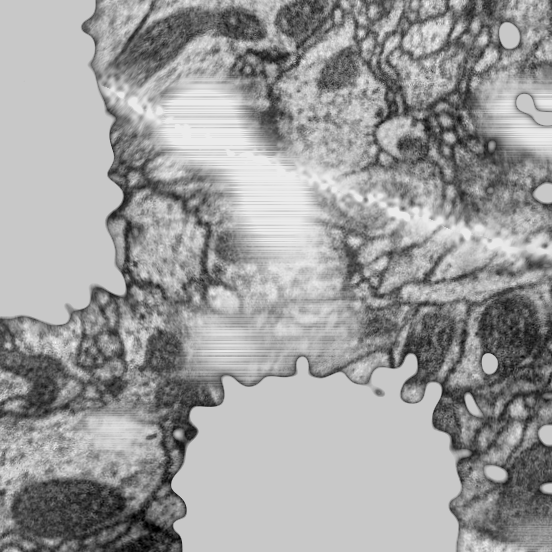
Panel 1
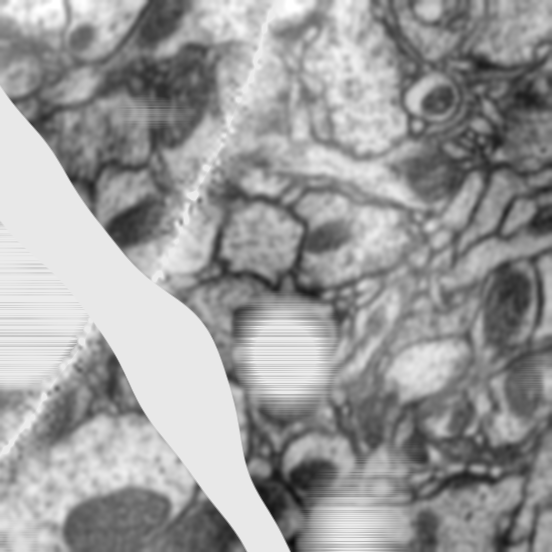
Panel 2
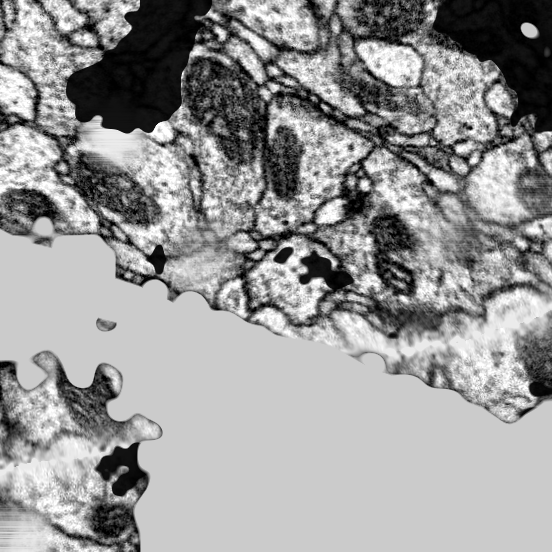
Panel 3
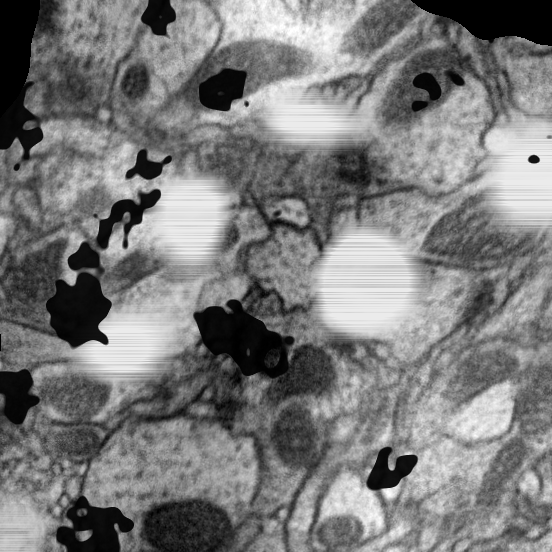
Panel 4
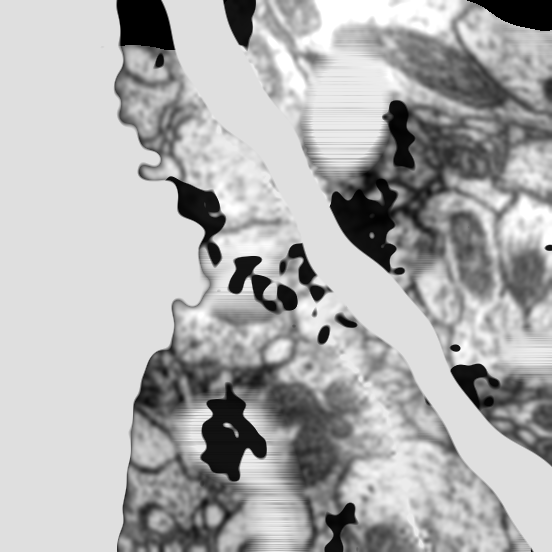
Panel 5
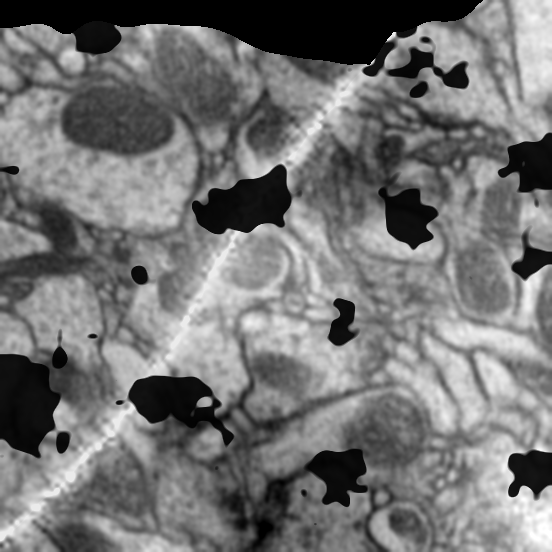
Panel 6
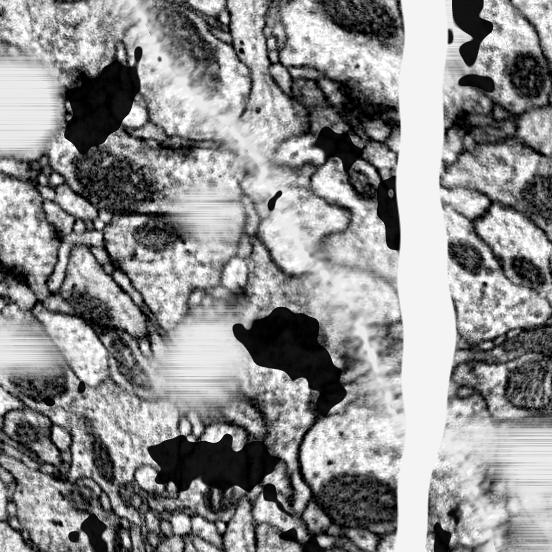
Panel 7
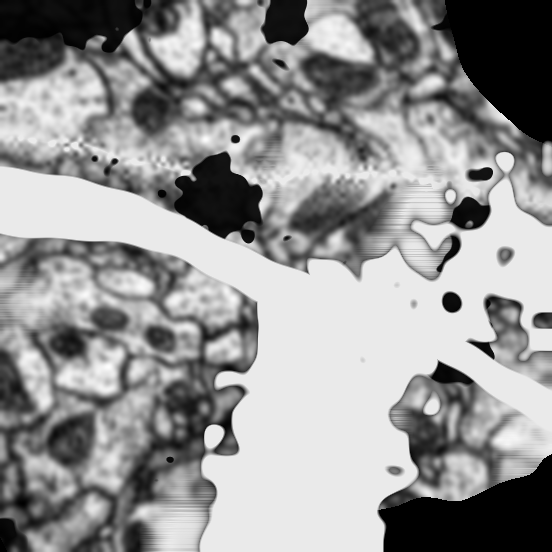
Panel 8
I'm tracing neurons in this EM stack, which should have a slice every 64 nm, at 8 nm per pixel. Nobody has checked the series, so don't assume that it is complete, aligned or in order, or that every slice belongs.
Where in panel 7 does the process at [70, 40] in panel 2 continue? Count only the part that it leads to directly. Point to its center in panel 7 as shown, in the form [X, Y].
[497, 50]

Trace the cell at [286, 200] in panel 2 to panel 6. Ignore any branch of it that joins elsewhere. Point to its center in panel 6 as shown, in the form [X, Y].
[237, 416]

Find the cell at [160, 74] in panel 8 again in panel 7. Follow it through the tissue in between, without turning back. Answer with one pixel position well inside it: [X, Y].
[239, 538]

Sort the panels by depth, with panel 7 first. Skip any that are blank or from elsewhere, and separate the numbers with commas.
7, 3, 8, 4, 5, 1, 6, 2

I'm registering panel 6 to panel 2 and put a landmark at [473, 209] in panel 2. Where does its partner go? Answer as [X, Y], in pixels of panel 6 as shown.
[441, 383]

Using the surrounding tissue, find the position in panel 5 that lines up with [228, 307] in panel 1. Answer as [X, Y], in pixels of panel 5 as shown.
[274, 359]

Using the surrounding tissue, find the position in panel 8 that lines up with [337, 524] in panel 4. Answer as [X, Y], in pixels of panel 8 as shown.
[158, 26]

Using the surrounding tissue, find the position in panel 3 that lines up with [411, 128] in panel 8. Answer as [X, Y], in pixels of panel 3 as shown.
[302, 49]

